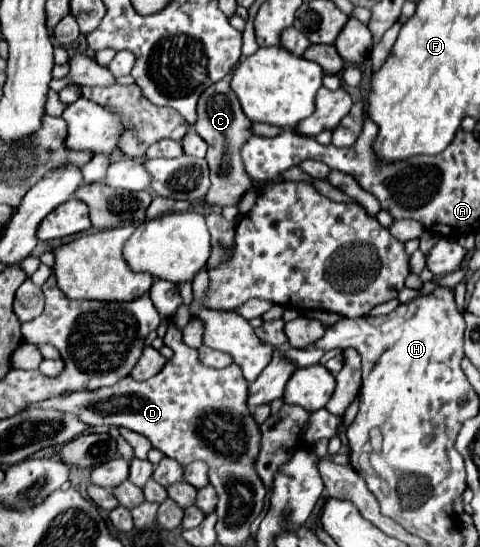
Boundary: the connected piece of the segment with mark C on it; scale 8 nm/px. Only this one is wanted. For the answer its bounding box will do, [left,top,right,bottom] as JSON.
[195,62,253,206]

